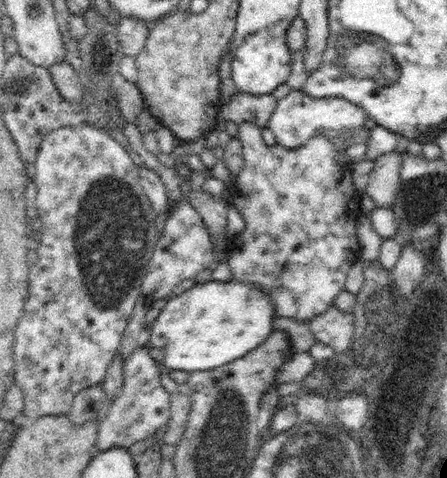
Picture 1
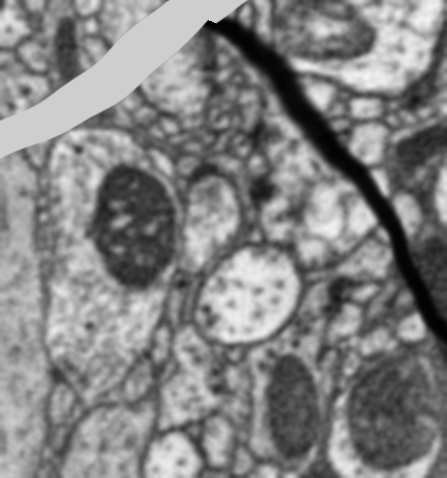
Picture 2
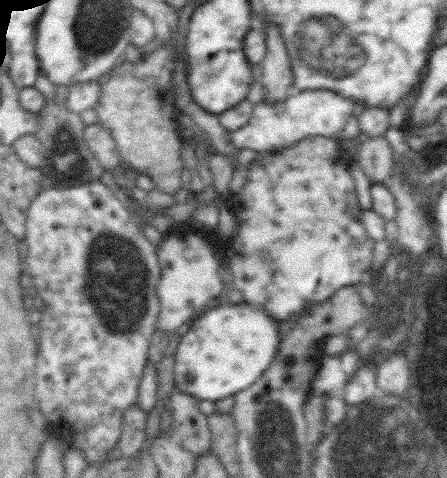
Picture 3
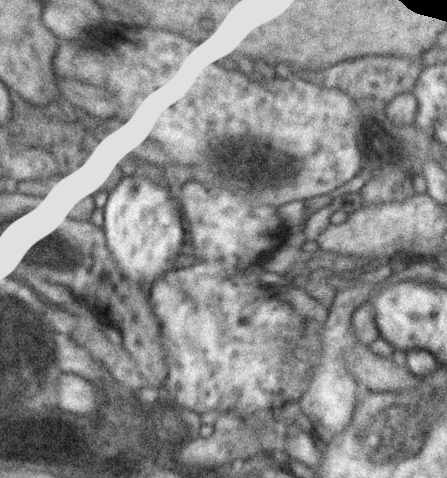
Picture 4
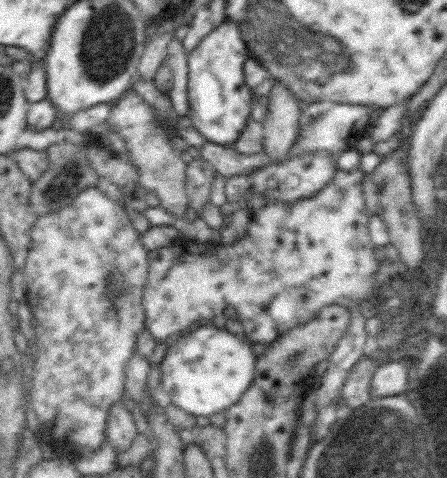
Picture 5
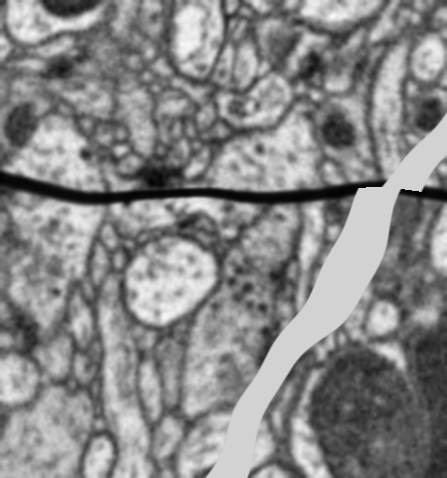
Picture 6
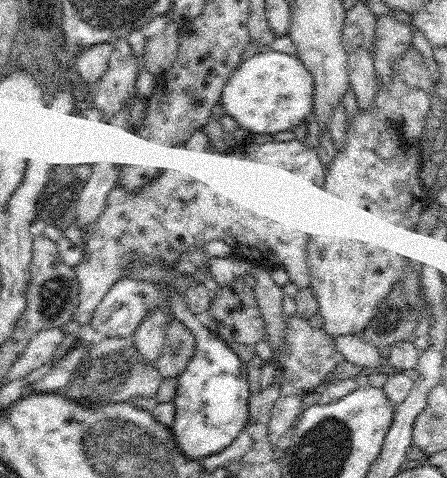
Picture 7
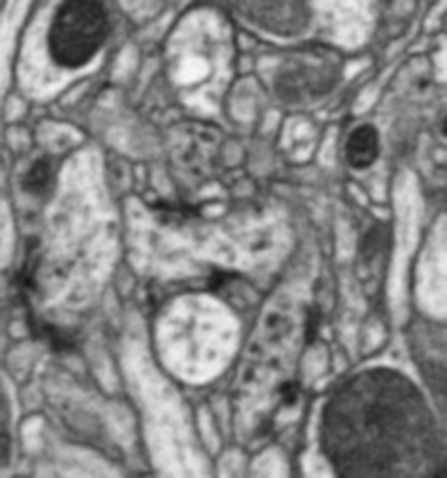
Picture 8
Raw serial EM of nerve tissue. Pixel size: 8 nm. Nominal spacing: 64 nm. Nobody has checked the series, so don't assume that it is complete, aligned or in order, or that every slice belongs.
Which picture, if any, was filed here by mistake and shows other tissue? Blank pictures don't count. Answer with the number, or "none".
none

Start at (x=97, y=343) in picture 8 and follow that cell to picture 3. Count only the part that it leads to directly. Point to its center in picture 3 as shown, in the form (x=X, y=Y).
(x=133, y=432)

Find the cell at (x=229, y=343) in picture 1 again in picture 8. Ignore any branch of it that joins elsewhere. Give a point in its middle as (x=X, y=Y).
(x=197, y=335)

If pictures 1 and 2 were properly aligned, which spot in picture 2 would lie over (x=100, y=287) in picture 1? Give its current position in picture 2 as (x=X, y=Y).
(x=133, y=273)

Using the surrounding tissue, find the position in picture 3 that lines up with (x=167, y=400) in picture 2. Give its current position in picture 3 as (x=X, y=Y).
(x=163, y=458)

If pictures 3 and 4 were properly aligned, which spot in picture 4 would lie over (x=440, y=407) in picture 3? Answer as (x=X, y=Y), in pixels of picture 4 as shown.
(x=23, y=431)

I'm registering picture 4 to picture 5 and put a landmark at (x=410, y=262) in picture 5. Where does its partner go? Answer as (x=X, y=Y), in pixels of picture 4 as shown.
(x=196, y=446)

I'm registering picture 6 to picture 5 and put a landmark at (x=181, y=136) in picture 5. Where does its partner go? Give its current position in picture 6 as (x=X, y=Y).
(x=161, y=70)

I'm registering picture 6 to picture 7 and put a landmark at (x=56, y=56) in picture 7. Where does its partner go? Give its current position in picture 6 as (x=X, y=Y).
(x=416, y=316)

